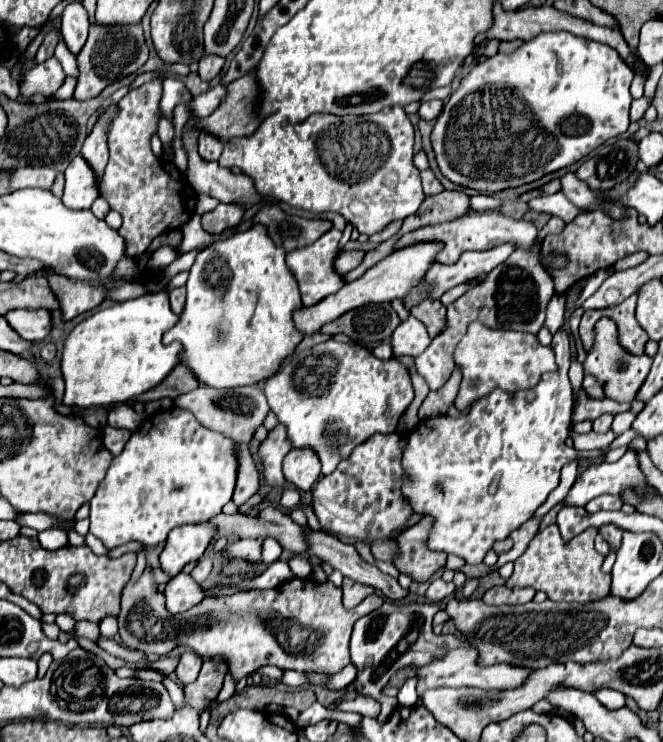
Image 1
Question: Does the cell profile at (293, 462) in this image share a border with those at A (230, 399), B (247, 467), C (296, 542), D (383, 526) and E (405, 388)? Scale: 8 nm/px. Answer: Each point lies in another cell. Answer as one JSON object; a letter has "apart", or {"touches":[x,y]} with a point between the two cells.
{"A":"apart","B":"apart","C":"apart","D":{"touches":[315,483]},"E":{"touches":[317,452]}}

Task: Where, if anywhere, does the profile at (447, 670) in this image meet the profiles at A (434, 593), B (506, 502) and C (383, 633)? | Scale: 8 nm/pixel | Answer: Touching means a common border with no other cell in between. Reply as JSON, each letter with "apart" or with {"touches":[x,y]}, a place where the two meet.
{"A":"apart","B":"apart","C":{"touches":[444,656]}}

